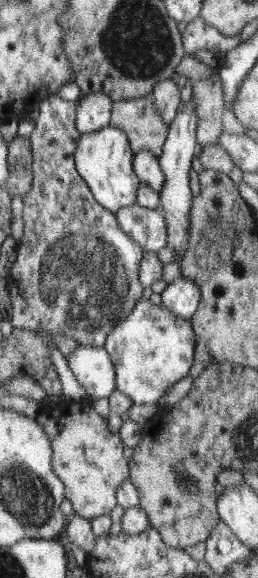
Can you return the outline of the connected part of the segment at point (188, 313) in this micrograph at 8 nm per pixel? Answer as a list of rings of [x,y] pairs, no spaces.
[[[181,275],[162,292],[162,305],[178,317],[190,319],[198,309],[200,290],[192,279]]]

